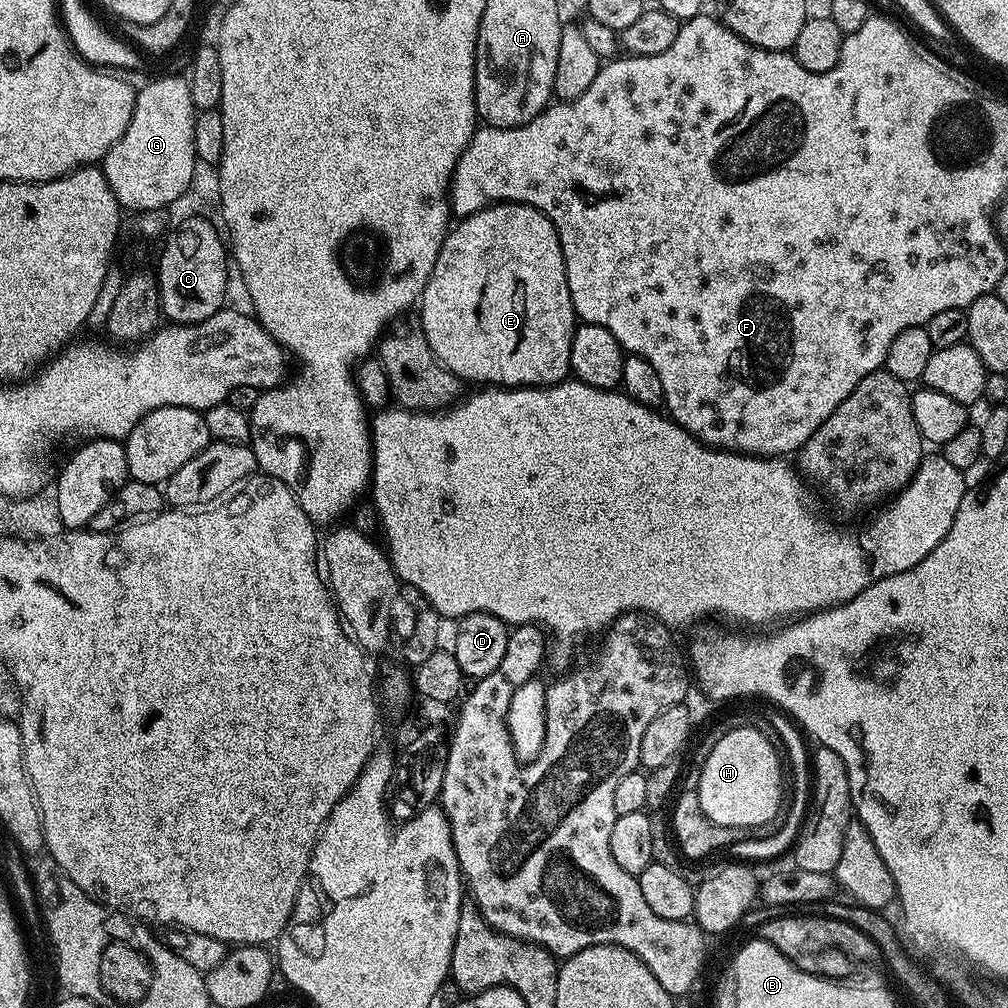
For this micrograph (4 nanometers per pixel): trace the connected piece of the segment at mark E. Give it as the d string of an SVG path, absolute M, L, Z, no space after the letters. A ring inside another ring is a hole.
M493 202L487 208L457 219L454 227L444 237L442 250L438 250L438 262L434 262L434 270L426 282L424 293L420 295L419 308L418 328L426 338L428 349L435 354L438 364L459 376L461 381L481 380L481 385L501 388L544 388L547 384L560 384L563 380L569 379L572 370L570 346L578 327L578 317L570 298L570 286L566 282L562 246L550 218L546 218L539 210L531 208L528 204Z

